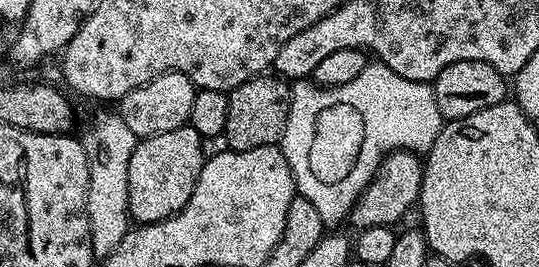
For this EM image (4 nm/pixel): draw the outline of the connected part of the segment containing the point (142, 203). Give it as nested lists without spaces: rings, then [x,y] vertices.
[[[184,126],[172,129],[168,133],[156,133],[139,138],[132,149],[132,161],[128,161],[128,209],[130,218],[135,224],[155,223],[164,221],[184,209],[192,197],[192,189],[196,189],[196,181],[202,172],[204,140],[196,133],[196,129]]]

